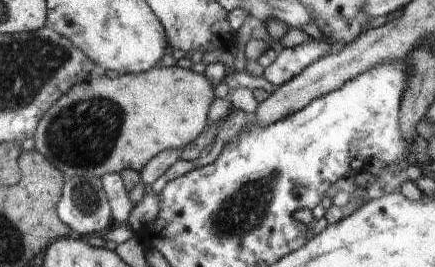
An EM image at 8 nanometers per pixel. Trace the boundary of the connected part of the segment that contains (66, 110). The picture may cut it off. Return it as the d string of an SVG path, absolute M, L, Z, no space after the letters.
M154 65L154 68L144 73L124 74L117 77L108 77L107 75L94 77L89 81L84 81L76 87L73 87L62 99L54 104L54 107L50 109L48 113L42 118L39 125L37 136L34 138L36 143L36 149L41 151L54 165L61 169L66 177L73 178L78 176L90 176L90 177L102 177L108 173L120 173L124 170L142 171L146 167L146 164L157 156L160 152L165 152L168 149L180 149L186 147L188 143L192 143L200 133L202 129L206 127L206 121L208 121L208 111L210 111L210 105L214 101L214 87L210 83L209 78L204 74L196 73L192 68L182 68L179 66L163 67L160 65Z

